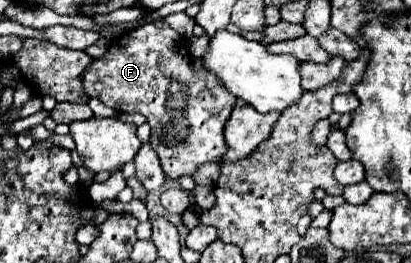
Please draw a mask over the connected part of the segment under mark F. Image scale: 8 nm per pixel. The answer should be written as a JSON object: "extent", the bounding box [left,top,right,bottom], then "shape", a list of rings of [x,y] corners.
{"extent":[84,21,234,177],"shape":[[[166,21],[146,23],[114,39],[104,57],[94,59],[84,73],[88,97],[96,97],[120,113],[142,113],[150,127],[150,145],[160,157],[168,177],[194,175],[200,165],[224,157],[224,125],[234,107],[234,97],[214,73],[192,71],[188,41]]]}

